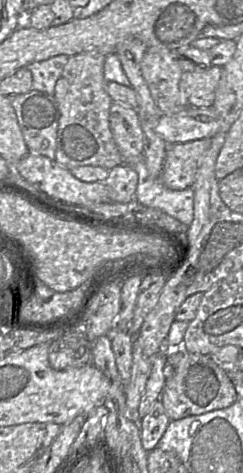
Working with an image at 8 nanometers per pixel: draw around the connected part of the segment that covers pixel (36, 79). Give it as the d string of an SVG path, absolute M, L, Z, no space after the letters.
M61 54L27 66L32 73L32 89L54 95L55 85L61 76L69 56Z

